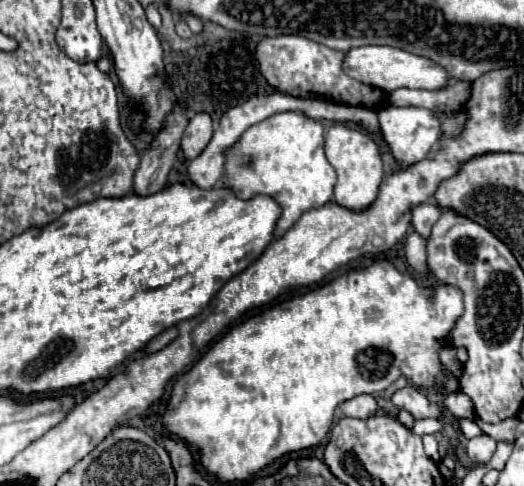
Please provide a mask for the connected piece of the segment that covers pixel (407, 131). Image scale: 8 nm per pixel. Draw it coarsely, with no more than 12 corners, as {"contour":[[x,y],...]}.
{"contour":[[427,108],[379,112],[401,168],[435,148],[439,116]]}

